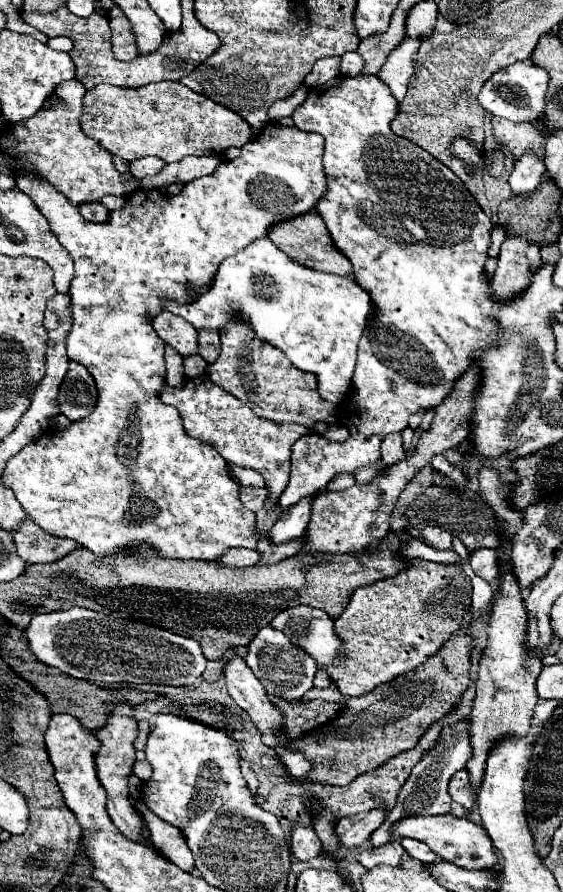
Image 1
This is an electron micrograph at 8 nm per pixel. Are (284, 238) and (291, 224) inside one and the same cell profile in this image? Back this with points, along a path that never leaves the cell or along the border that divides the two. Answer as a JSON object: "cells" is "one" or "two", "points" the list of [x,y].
{"cells":"one","points":[[287,231]]}

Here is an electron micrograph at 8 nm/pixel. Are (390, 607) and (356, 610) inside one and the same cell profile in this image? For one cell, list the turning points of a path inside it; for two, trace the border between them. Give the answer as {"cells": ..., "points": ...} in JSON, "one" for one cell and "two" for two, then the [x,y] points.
{"cells":"one","points":[[374,607]]}

